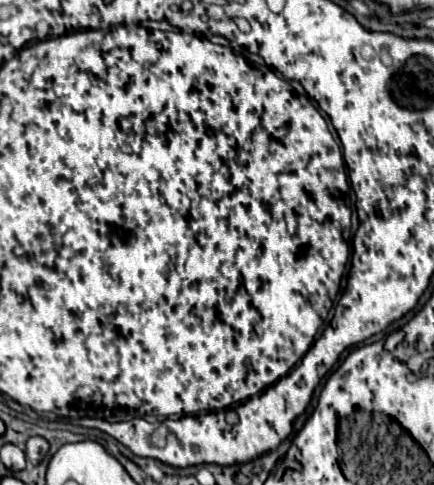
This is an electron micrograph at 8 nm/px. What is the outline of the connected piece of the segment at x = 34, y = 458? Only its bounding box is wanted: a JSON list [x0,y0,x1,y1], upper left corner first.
[26,436,48,466]

